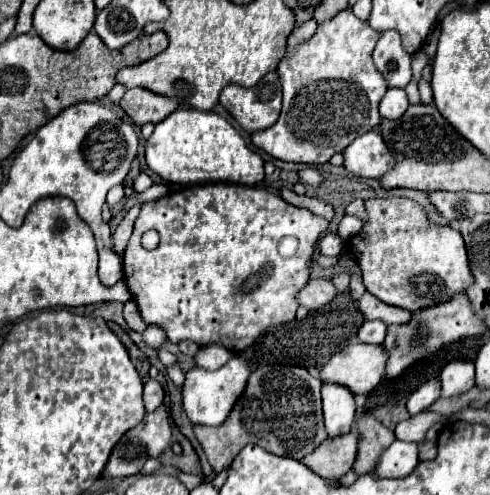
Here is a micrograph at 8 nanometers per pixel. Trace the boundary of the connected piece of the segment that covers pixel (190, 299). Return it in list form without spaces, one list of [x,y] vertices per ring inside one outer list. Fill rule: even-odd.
[[[204,184],[192,190],[182,190],[182,192],[172,192],[168,196],[162,196],[160,200],[154,202],[146,202],[140,210],[140,216],[136,218],[134,224],[134,234],[124,250],[124,282],[132,294],[132,298],[138,304],[138,312],[142,316],[144,322],[148,324],[158,324],[166,330],[166,336],[172,344],[180,344],[182,340],[190,340],[196,342],[198,346],[208,346],[208,344],[222,344],[226,346],[230,352],[242,352],[248,346],[252,346],[254,338],[264,334],[264,330],[272,328],[272,326],[280,326],[286,324],[290,320],[294,320],[296,310],[298,310],[298,302],[294,300],[294,294],[300,292],[300,288],[310,280],[310,268],[308,262],[312,258],[314,252],[314,244],[318,242],[320,234],[324,234],[328,228],[328,222],[316,214],[312,214],[306,208],[298,208],[292,204],[286,204],[278,194],[268,192],[266,188],[260,186],[236,186],[236,184]],[[146,230],[156,230],[160,234],[160,244],[156,250],[144,250],[140,244],[140,238]]]

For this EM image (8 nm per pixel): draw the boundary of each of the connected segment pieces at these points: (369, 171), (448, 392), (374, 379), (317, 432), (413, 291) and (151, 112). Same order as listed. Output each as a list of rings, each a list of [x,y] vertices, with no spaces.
[[[368,132],[356,138],[344,152],[344,168],[354,176],[382,178],[392,166],[394,158],[378,132]]]
[[[450,362],[442,374],[442,396],[452,398],[468,392],[474,386],[474,364],[472,362]]]
[[[348,344],[322,366],[320,380],[346,386],[352,394],[368,394],[380,384],[384,366],[384,348],[372,344]]]
[[[258,366],[250,374],[244,394],[238,398],[232,414],[220,426],[194,426],[194,434],[216,472],[232,464],[234,456],[250,442],[276,456],[302,460],[326,440],[322,422],[322,382],[302,366]]]
[[[372,198],[364,200],[364,206],[366,220],[362,220],[362,230],[348,240],[346,248],[356,258],[362,270],[364,286],[372,296],[390,306],[400,306],[412,312],[418,308],[440,304],[454,294],[464,292],[472,284],[466,246],[458,230],[452,230],[450,226],[432,224],[426,210],[410,198]]]
[[[130,88],[120,100],[120,108],[130,116],[134,124],[142,126],[146,122],[158,124],[178,108],[178,102],[160,94],[152,94],[144,88]]]

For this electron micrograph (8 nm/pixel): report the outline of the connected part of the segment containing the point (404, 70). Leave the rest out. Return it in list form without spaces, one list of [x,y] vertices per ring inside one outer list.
[[[396,30],[382,32],[376,48],[374,48],[374,64],[382,72],[384,80],[390,88],[406,88],[412,70],[410,70],[410,54],[402,48],[400,34]]]

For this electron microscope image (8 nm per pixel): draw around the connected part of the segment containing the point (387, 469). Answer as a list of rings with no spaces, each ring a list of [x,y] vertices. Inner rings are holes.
[[[396,440],[378,460],[376,474],[380,478],[404,478],[418,466],[418,442]]]

